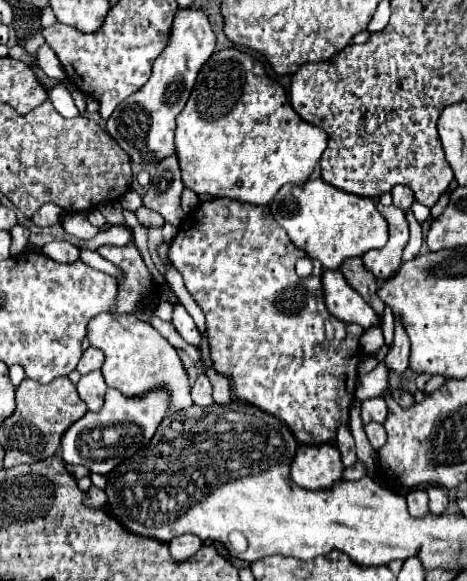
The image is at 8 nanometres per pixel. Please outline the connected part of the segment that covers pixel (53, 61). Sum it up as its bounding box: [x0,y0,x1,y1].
[37,43,65,81]

